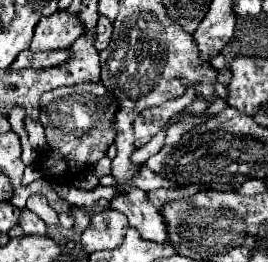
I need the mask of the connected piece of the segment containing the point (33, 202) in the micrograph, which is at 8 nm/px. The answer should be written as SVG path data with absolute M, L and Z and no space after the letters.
M34 194L34 196L30 196L30 198L28 198L26 208L28 208L30 212L38 214L38 216L48 224L48 226L58 224L58 214L50 208L50 204L48 204L46 196L42 196L42 194Z

